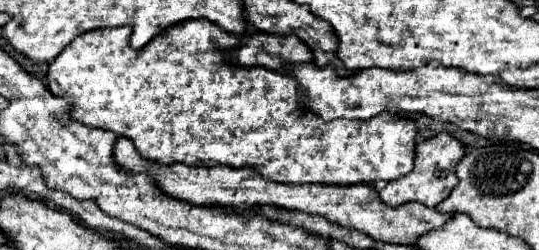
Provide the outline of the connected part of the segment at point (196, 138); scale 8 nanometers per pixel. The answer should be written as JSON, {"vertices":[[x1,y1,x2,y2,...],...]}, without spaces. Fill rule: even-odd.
{"vertices":[[186,20,186,22,178,22,174,26,170,26,170,30,164,30,158,38,154,38,152,42,148,42,142,50,132,50,128,44,130,38,130,26,122,26,122,28,98,28,98,30,90,30,86,34,80,34,70,46,66,46,52,62,46,74,48,80,48,90,54,96,62,96,68,100,70,106,76,106,76,120,92,126,92,128,104,128,104,130,112,130,118,136,126,136,132,138,136,150,142,154,142,158,150,158,154,162,162,162,162,164,172,164,172,162,182,162,186,166,216,166,216,164,224,164,224,166,232,166,232,168,254,168,258,170,266,180,274,180,274,182,284,182,284,184,338,184,338,186,350,186,350,184,368,184,368,182,376,182,376,180,396,180,404,174,408,174,414,168,414,148,416,148,416,124,408,118,402,116,394,116,390,112,382,112,374,118,368,120,332,120,332,122,320,122,318,116,314,116,306,106,302,106,302,102,298,102,298,84,294,78,288,78,282,72,274,72,274,70,266,70,262,66,238,66,232,64,230,60,224,58,222,52,228,52,230,48,234,48,238,44,238,38,224,32,222,28,218,28,216,24,208,22,208,20]]}

